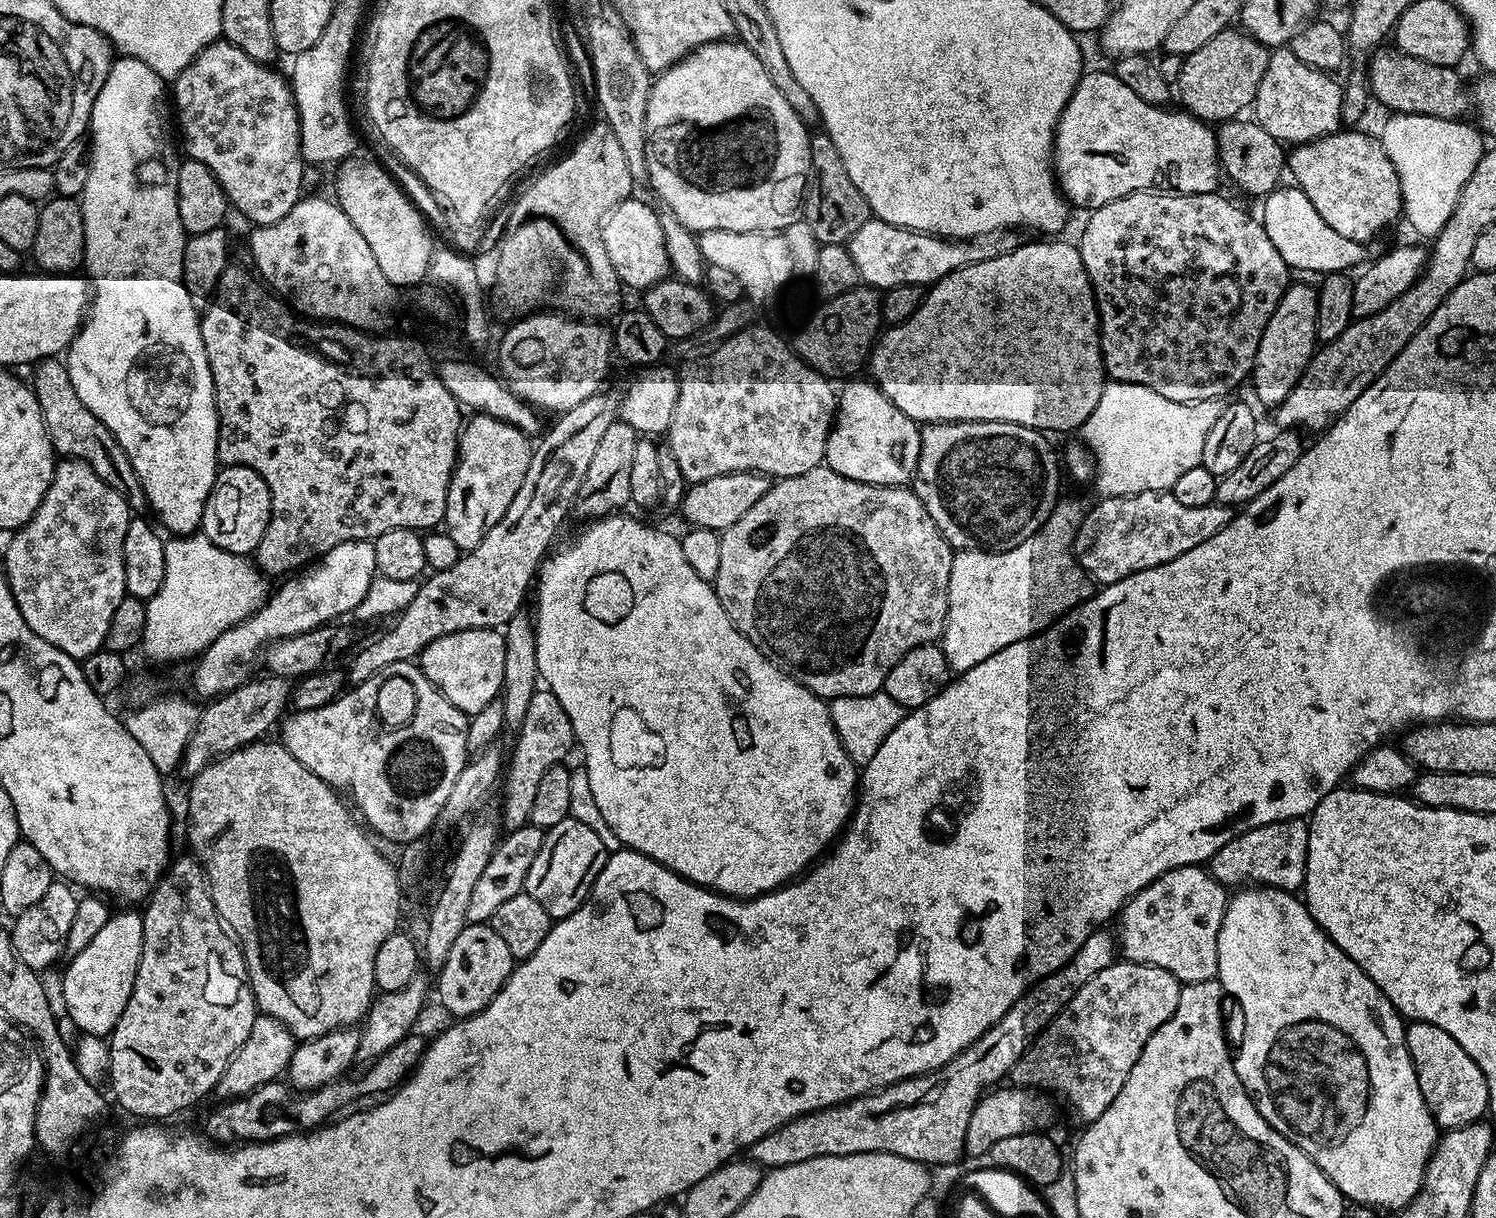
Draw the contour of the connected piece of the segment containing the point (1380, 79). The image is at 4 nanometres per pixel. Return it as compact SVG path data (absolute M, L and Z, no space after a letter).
M1394 46L1376 48L1366 64L1368 90L1375 103L1377 100L1392 114L1437 116L1439 120L1459 121L1469 115L1470 92L1458 73L1456 68L1439 68L1430 62L1410 58Z

